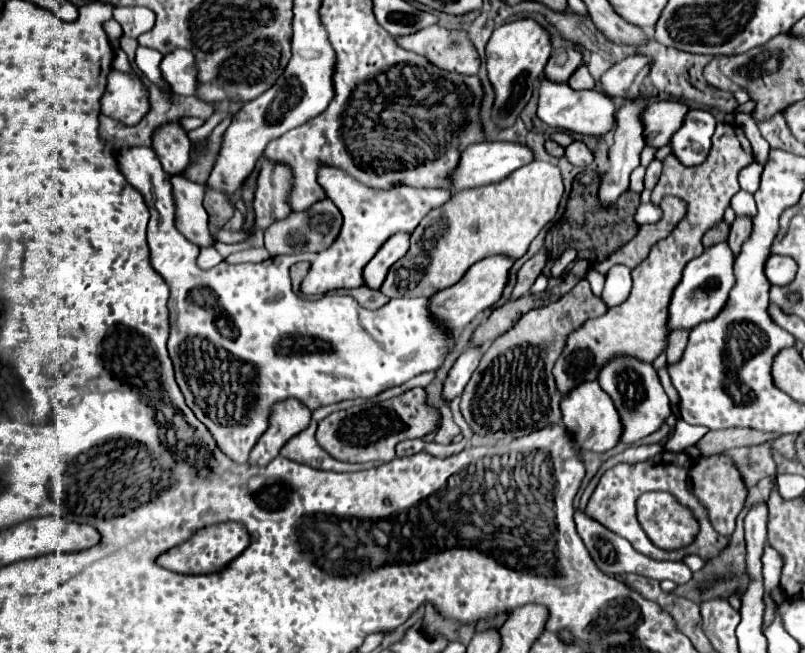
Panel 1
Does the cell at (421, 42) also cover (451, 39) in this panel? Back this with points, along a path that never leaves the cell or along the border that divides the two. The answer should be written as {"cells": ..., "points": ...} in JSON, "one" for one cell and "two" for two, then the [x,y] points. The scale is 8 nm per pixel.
{"cells":"one","points":[[436,36]]}

